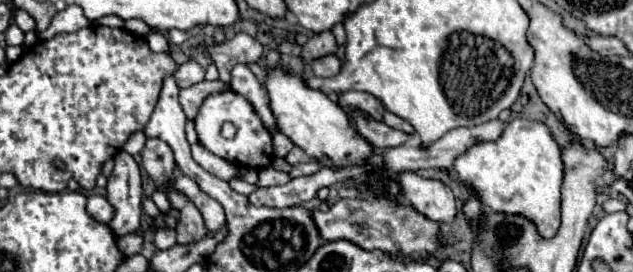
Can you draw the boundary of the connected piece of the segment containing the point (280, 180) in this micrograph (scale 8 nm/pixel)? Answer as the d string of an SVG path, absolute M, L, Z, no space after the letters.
M267 166L267 168L259 170L257 186L275 186L275 184L287 184L287 182L289 182L289 174L287 172L275 170L273 166Z

